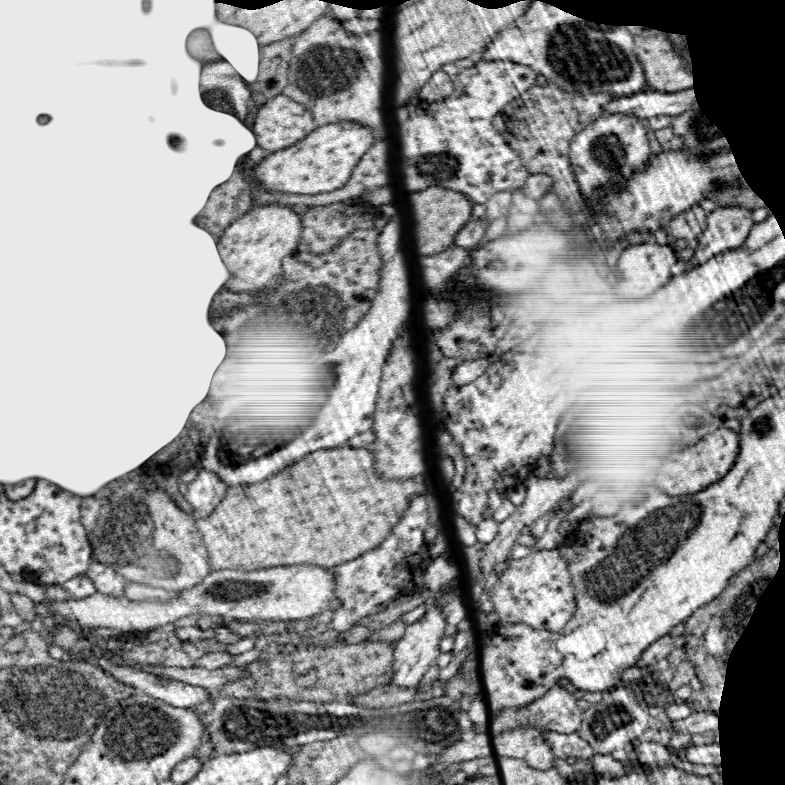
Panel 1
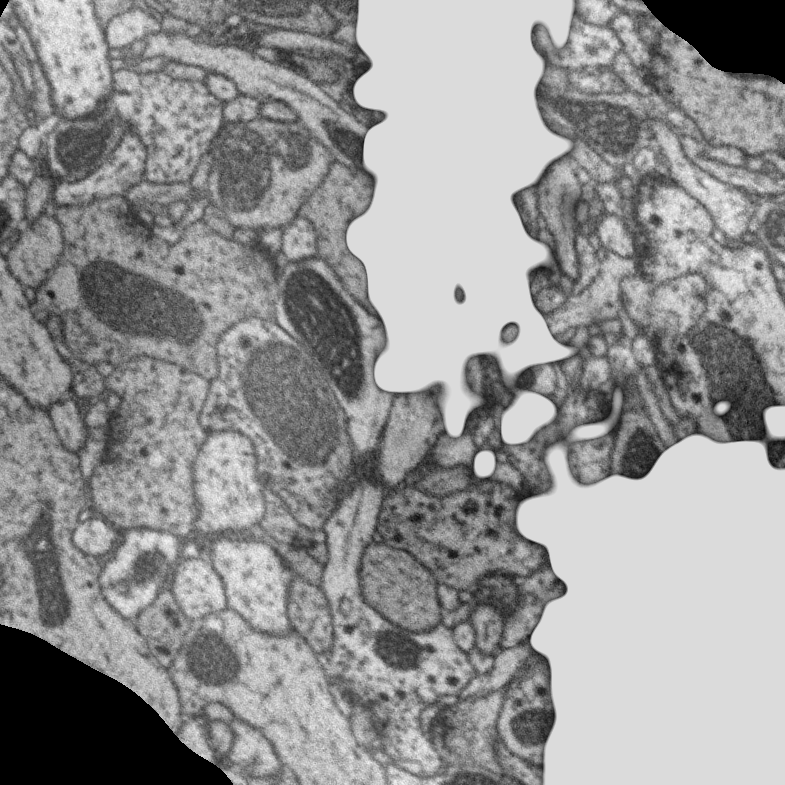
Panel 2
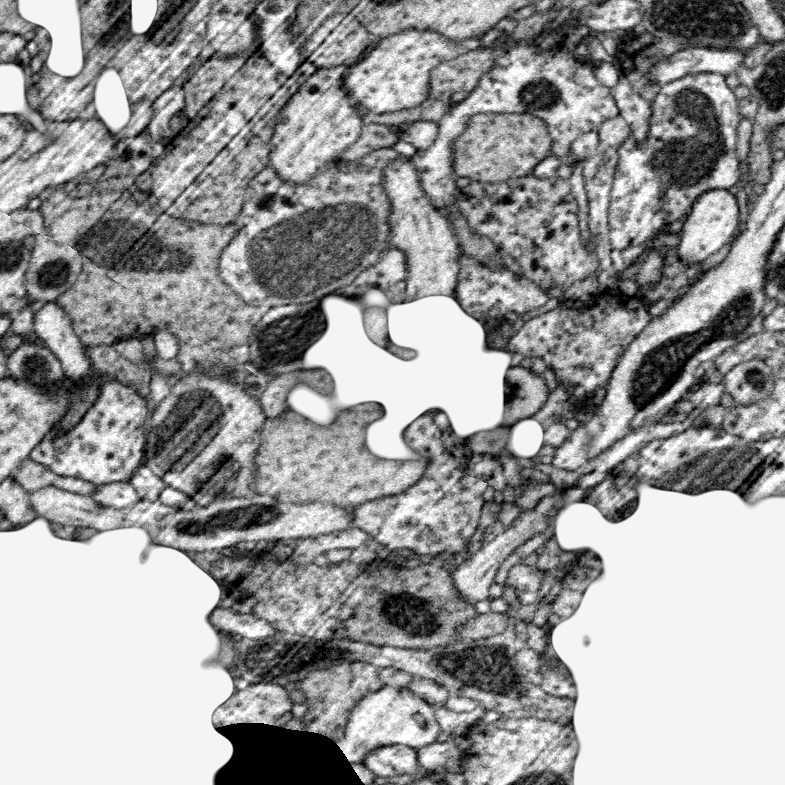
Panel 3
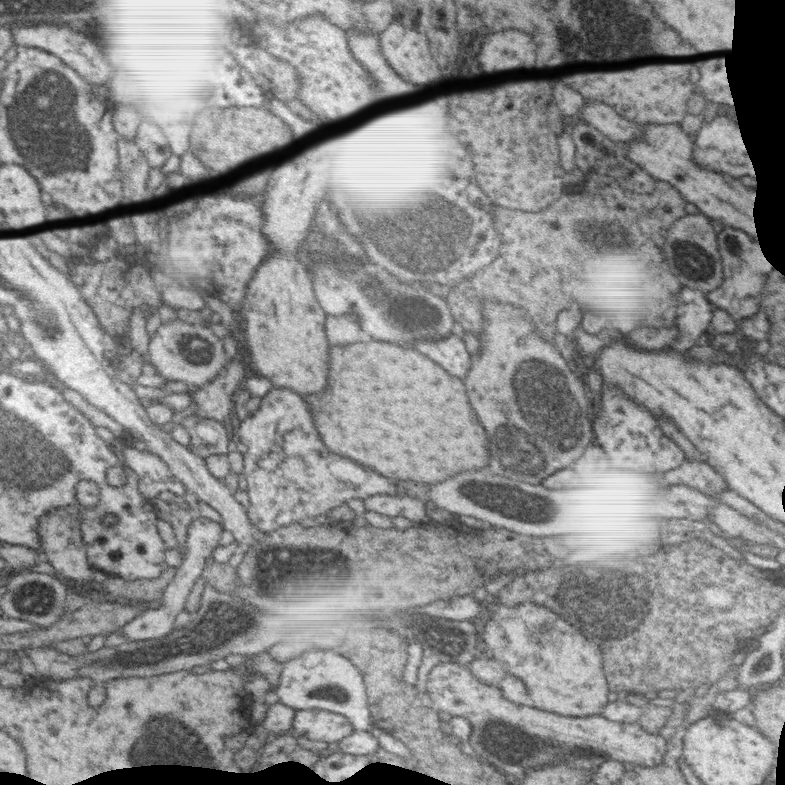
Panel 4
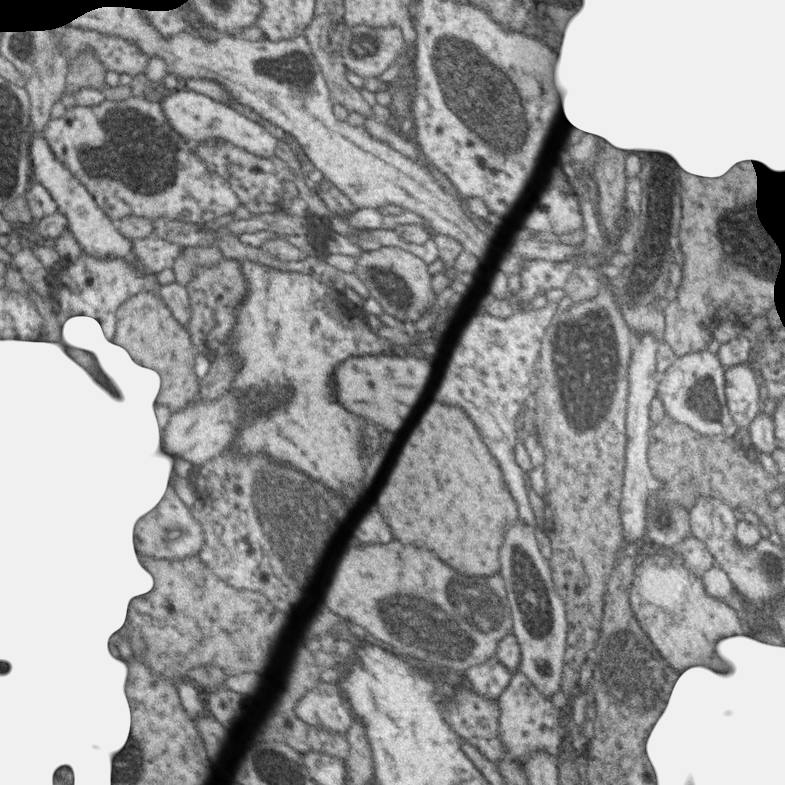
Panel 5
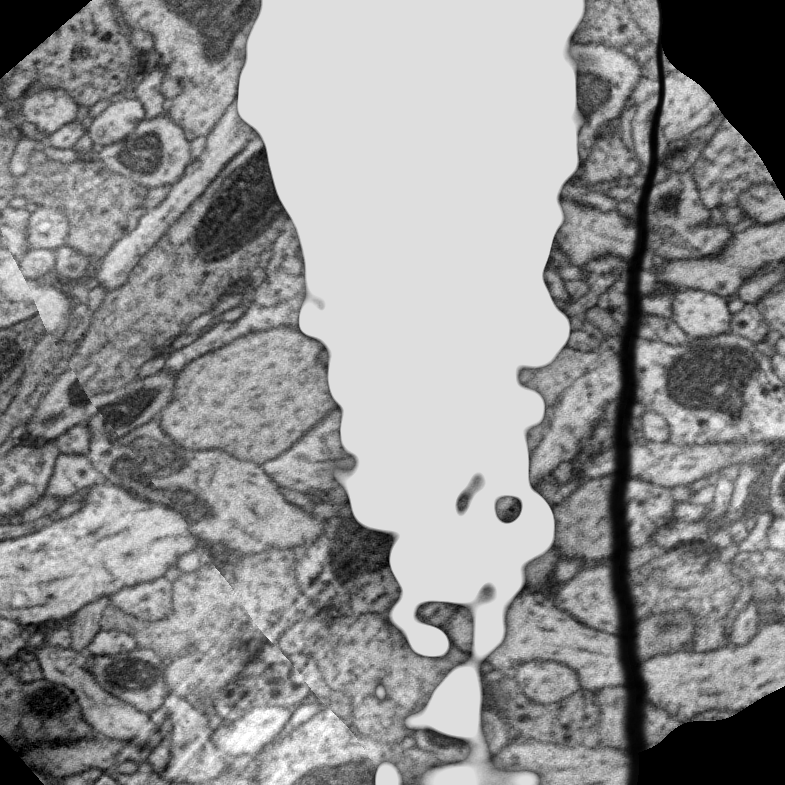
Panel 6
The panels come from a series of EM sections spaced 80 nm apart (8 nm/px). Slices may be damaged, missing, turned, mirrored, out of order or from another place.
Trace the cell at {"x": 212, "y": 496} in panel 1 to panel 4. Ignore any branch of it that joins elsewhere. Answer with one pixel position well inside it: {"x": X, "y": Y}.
{"x": 451, "y": 353}

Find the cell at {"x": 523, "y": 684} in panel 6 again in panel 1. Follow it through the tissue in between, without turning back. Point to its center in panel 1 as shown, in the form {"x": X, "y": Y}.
{"x": 282, "y": 122}

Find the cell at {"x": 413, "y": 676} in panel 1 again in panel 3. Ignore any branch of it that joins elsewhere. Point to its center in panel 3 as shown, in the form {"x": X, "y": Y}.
{"x": 473, "y": 579}

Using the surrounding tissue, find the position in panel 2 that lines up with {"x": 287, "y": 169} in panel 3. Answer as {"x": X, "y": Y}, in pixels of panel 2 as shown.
{"x": 223, "y": 451}

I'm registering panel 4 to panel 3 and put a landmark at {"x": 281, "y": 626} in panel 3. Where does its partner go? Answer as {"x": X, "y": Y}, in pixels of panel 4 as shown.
{"x": 437, "y": 600}

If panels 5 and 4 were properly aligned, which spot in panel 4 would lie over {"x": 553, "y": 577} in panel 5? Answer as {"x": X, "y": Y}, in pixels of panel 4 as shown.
{"x": 500, "y": 527}

